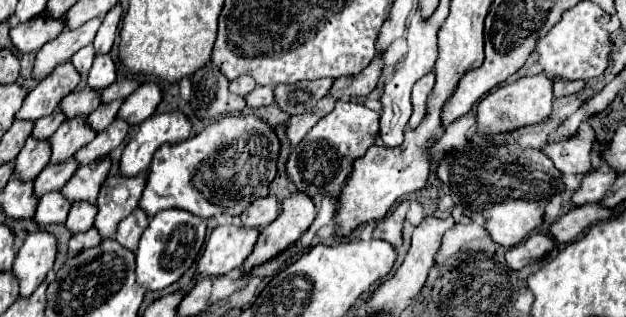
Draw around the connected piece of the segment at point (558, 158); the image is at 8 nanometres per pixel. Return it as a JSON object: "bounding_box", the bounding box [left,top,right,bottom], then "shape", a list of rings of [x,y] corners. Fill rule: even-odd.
{"bounding_box":[541,120,595,174],"shape":[[[585,120],[579,126],[579,132],[567,142],[543,144],[541,150],[553,160],[553,164],[563,174],[587,174],[591,172],[591,150],[595,144],[595,130]]]}

